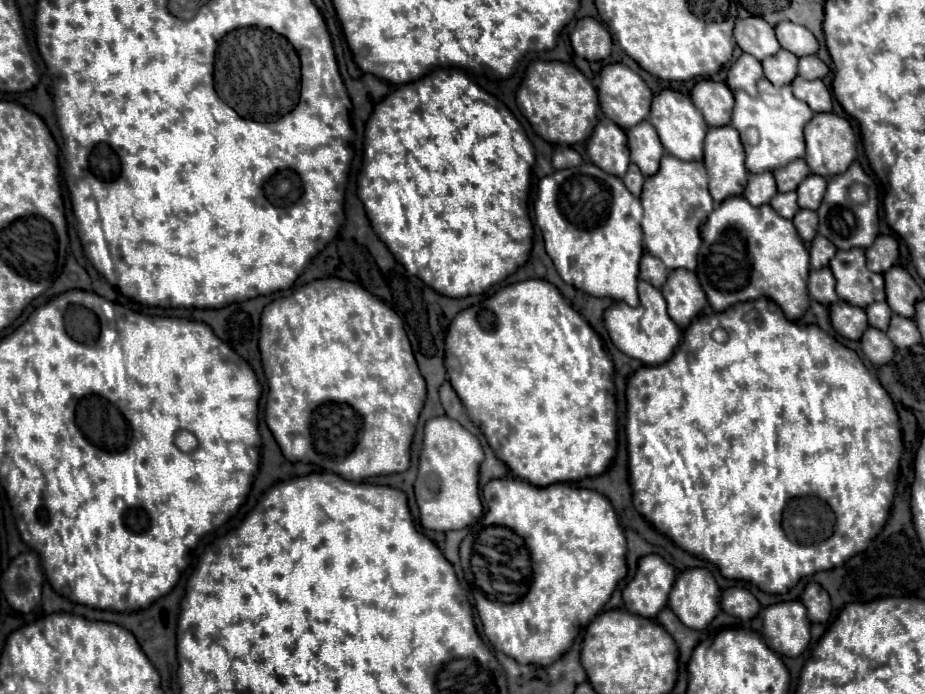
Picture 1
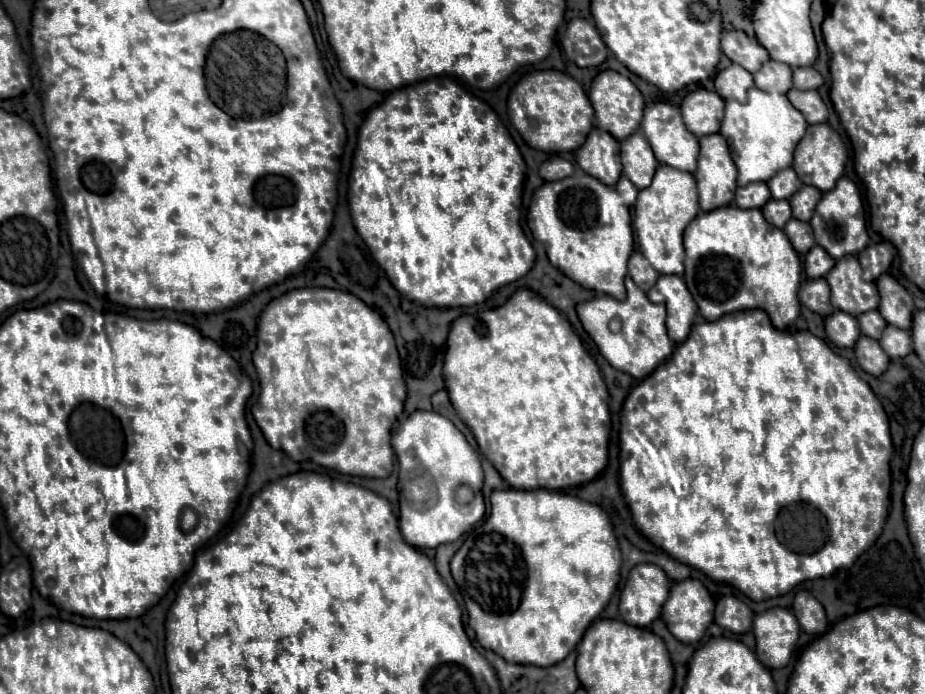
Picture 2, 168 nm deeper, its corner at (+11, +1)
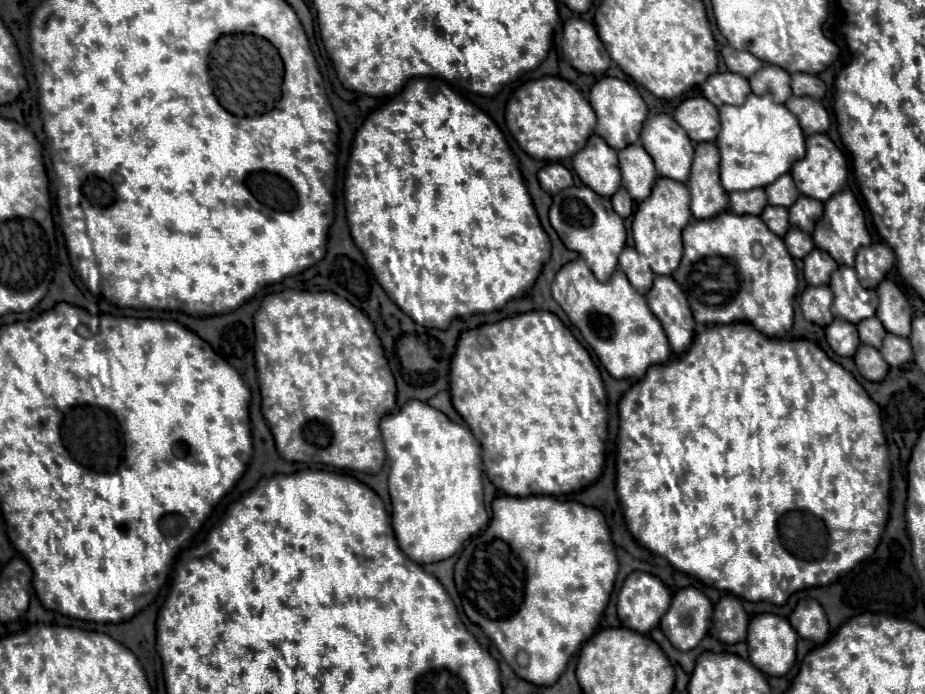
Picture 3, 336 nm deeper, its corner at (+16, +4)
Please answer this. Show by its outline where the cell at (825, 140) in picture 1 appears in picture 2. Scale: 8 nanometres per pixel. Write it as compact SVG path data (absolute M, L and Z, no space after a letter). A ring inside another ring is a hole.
M819 123L819 125L809 125L807 127L805 139L801 139L801 143L795 151L793 169L805 185L813 185L819 191L827 193L835 187L837 179L843 175L845 161L847 161L847 149L845 149L841 137L827 123Z

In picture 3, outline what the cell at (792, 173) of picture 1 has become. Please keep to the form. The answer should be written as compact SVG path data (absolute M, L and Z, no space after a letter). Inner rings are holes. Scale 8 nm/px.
M784 174L784 176L780 176L780 180L774 180L766 188L766 196L768 196L768 204L790 208L796 202L796 198L800 196L800 192L796 192L796 186L792 184L790 174Z

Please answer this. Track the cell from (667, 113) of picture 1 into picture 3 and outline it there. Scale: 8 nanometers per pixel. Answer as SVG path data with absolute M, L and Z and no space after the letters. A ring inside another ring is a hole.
M650 114L644 122L644 132L640 132L640 142L654 160L658 176L678 182L688 180L694 144L674 118L668 114Z

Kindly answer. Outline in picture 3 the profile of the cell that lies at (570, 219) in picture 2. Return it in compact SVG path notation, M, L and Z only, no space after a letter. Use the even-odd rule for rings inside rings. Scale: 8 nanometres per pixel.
M570 186L564 192L552 196L548 218L564 246L584 256L588 268L592 268L592 274L598 280L608 280L608 276L612 276L618 266L618 256L626 244L626 228L624 220L612 212L610 198L596 194L588 186Z

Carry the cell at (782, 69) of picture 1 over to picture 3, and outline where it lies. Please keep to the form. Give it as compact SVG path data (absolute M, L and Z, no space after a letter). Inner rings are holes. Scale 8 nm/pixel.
M764 64L760 72L752 74L748 78L750 88L754 94L772 94L776 102L786 102L792 94L790 90L790 74L784 72L784 68L774 64Z

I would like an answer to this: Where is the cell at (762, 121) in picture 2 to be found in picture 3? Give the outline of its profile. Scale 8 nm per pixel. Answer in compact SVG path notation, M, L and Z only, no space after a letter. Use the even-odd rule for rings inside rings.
M748 94L742 106L724 104L720 106L720 122L722 128L716 138L716 146L720 150L720 178L728 192L734 190L752 190L752 188L766 188L778 176L790 172L792 164L804 156L804 132L800 132L800 124L792 112L784 104L776 104L772 96L756 96Z

